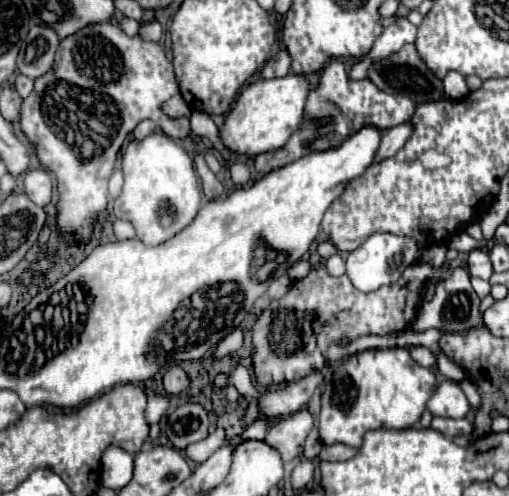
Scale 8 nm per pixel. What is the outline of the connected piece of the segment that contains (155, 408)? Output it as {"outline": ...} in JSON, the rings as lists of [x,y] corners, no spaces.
{"outline":[[[152,395],[148,399],[148,407],[146,407],[148,423],[158,423],[162,419],[162,415],[168,411],[168,407],[170,407],[168,395]]]}

